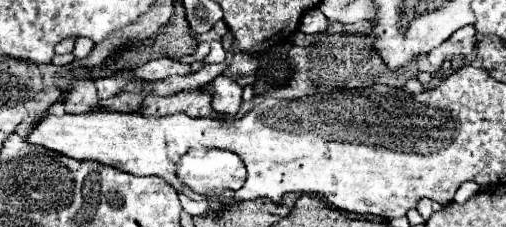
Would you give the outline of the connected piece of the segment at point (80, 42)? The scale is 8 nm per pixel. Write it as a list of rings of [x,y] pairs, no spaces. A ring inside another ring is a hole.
[[[76,38],[76,46],[74,46],[74,56],[80,60],[80,58],[86,58],[90,54],[90,50],[94,48],[94,42],[90,38]]]

